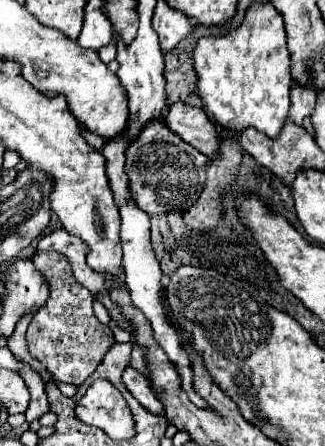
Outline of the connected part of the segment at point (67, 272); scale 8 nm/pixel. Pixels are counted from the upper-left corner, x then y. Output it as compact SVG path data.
M37 251L33 257L37 271L45 275L51 287L49 303L31 319L27 329L27 345L35 359L39 359L47 371L69 385L81 385L101 363L105 353L115 343L111 329L101 325L93 315L93 295L75 281L73 269L65 255L57 251Z

